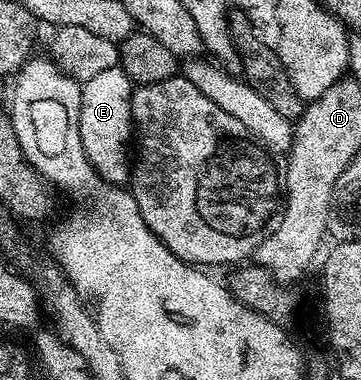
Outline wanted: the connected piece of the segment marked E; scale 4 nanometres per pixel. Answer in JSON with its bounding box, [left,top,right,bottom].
[79,66,133,186]

